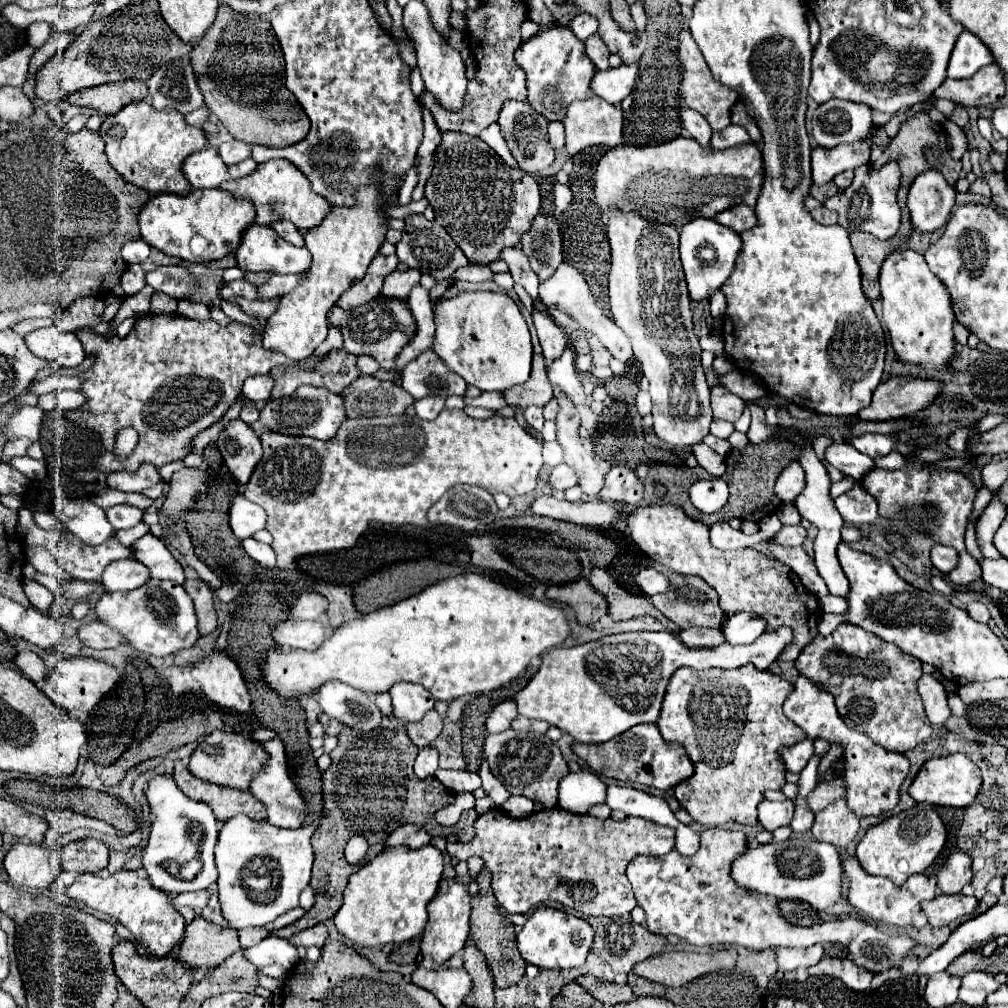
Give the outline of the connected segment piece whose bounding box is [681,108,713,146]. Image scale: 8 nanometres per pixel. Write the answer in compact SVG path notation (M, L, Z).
M683 108L681 110L681 120L683 120L685 130L691 134L691 138L695 138L701 146L709 146L709 140L711 140L713 130L709 128L707 120L699 112L689 110L689 108Z

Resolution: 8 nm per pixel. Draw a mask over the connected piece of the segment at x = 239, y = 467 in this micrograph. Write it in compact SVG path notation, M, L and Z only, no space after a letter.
M233 420L219 436L217 448L229 468L233 480L243 486L247 484L255 464L261 460L263 450L257 434L243 424L241 420Z

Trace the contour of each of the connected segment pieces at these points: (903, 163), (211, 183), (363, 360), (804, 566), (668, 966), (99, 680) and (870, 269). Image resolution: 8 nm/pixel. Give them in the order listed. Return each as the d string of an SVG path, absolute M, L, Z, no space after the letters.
M919 112L915 114L913 118L909 118L899 134L893 138L893 142L889 146L875 146L871 144L871 166L873 168L883 168L883 164L895 160L901 168L901 186L899 186L899 192L897 194L907 194L909 192L909 186L911 182L925 170L937 170L945 176L945 180L955 186L957 178L959 176L959 170L961 170L961 162L959 160L953 160L949 156L949 150L947 150L947 132L941 124L935 124L927 112Z
M203 148L189 154L181 166L181 172L193 188L219 188L221 182L229 180L227 166L215 148Z
M359 356L359 358L357 358L357 368L361 370L361 374L367 374L367 376L369 376L369 374L373 374L373 372L379 370L377 366L379 366L379 364L377 364L371 356Z
M773 542L771 554L773 554L779 562L791 566L791 570L801 578L801 582L803 582L803 586L805 586L807 590L811 590L811 592L817 594L819 598L823 598L823 596L829 594L829 592L827 592L827 584L823 582L823 578L819 576L817 568L815 568L815 564L813 564L813 560L811 560L811 556L809 556L803 548L783 548L783 546L779 546L779 544Z
M733 948L711 954L667 952L635 964L633 972L667 988L679 988L703 974L731 970L735 968L735 962L737 962L737 952Z
M77 656L77 658L61 658L59 664L49 672L45 682L45 694L53 698L61 708L67 712L77 712L81 718L87 718L91 710L121 682L123 672L119 672L115 666L89 658L89 656Z
M861 232L851 234L851 246L853 246L857 262L861 266L863 292L869 300L879 298L879 270L881 270L881 264L891 252L895 252L901 246L901 242L903 242L901 234L895 234L889 240L879 240L871 234L861 234Z

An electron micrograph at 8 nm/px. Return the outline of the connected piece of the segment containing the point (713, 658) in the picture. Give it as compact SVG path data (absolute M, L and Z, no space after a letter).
M789 628L763 634L755 644L721 644L717 648L687 648L667 630L611 634L573 648L553 648L545 652L539 672L513 700L517 702L521 716L545 720L551 726L569 732L577 742L599 744L637 724L657 722L665 686L677 668L689 666L707 670L753 664L757 670L767 670L789 642Z

